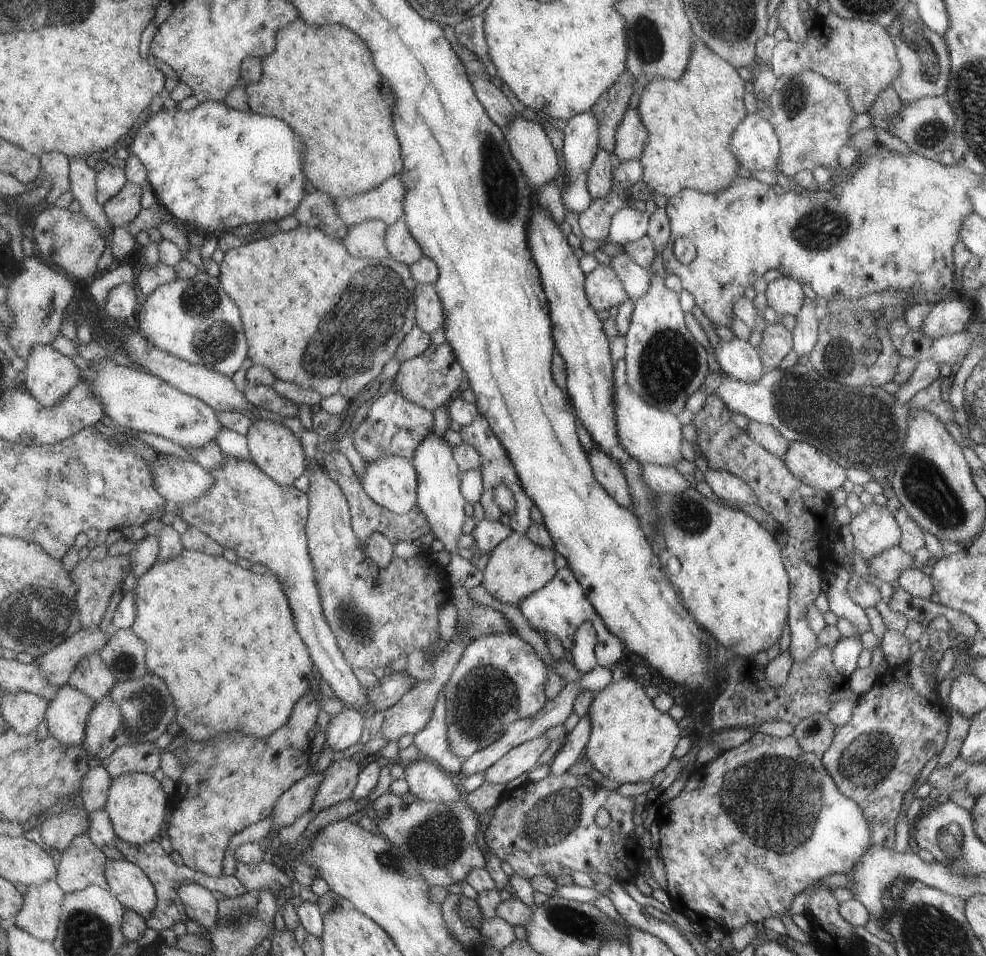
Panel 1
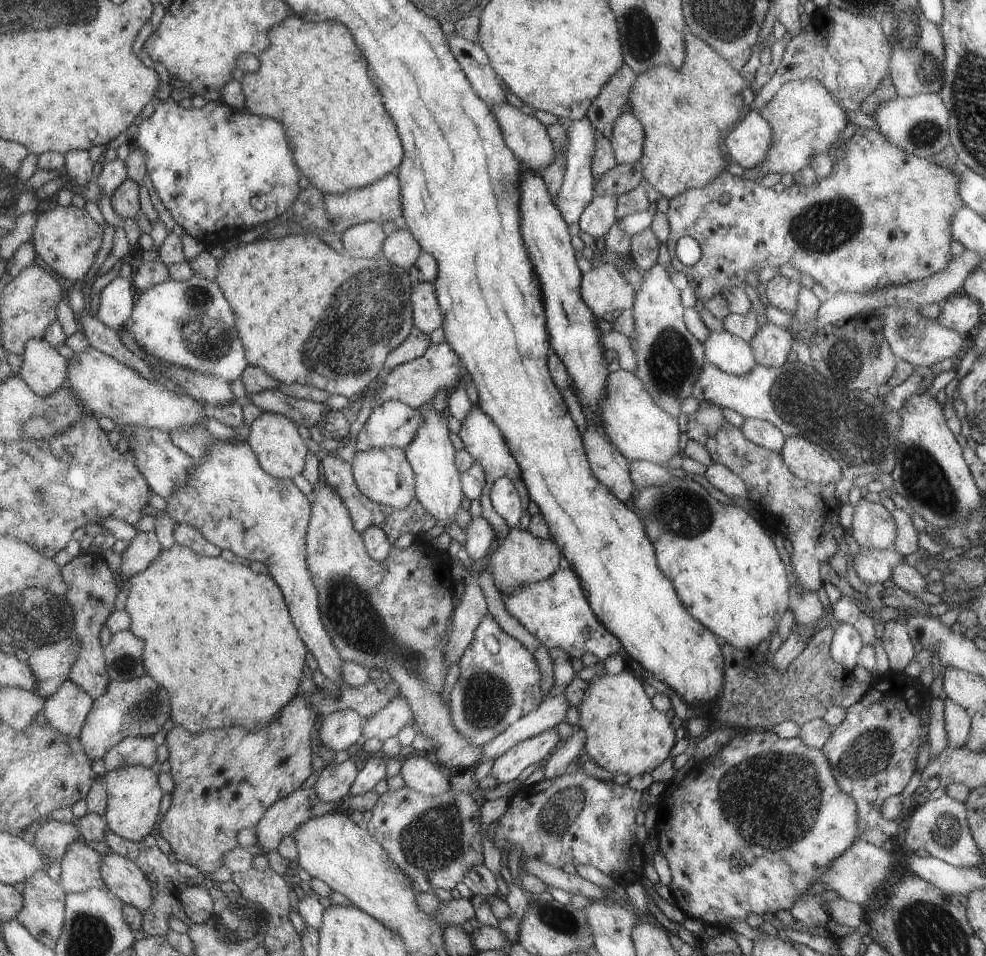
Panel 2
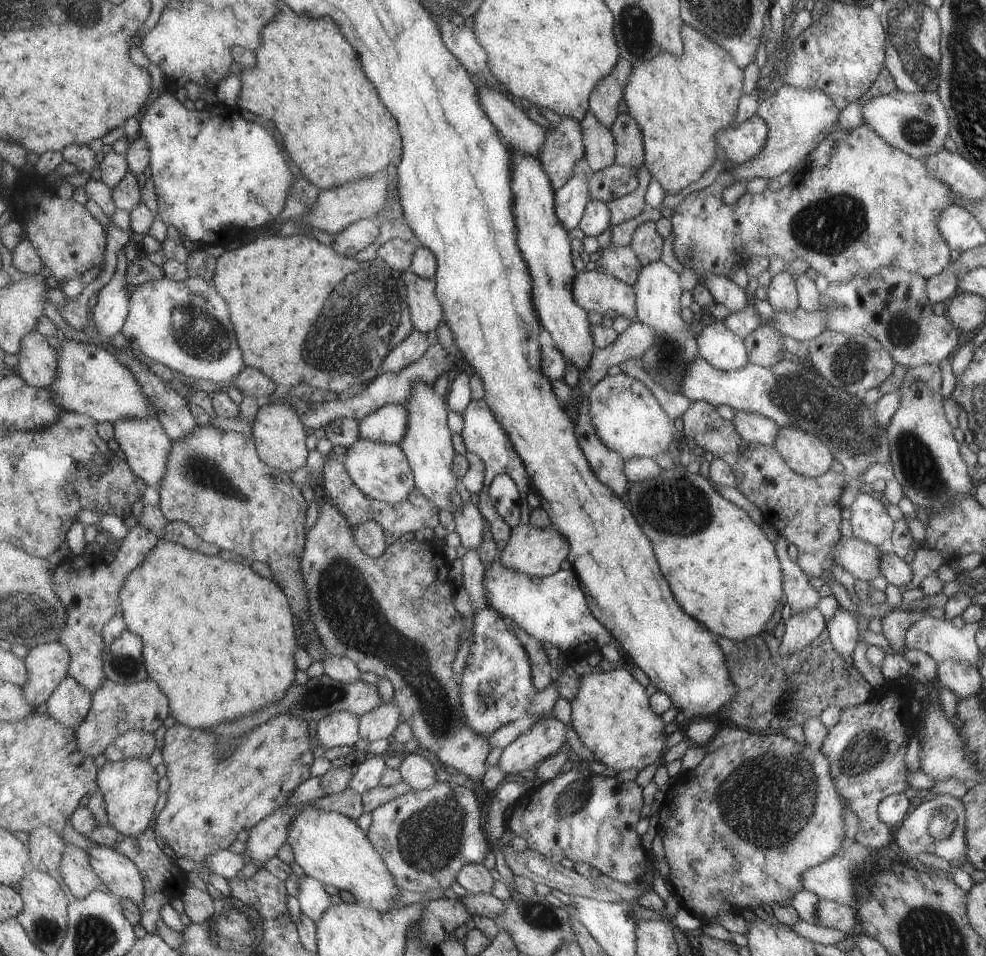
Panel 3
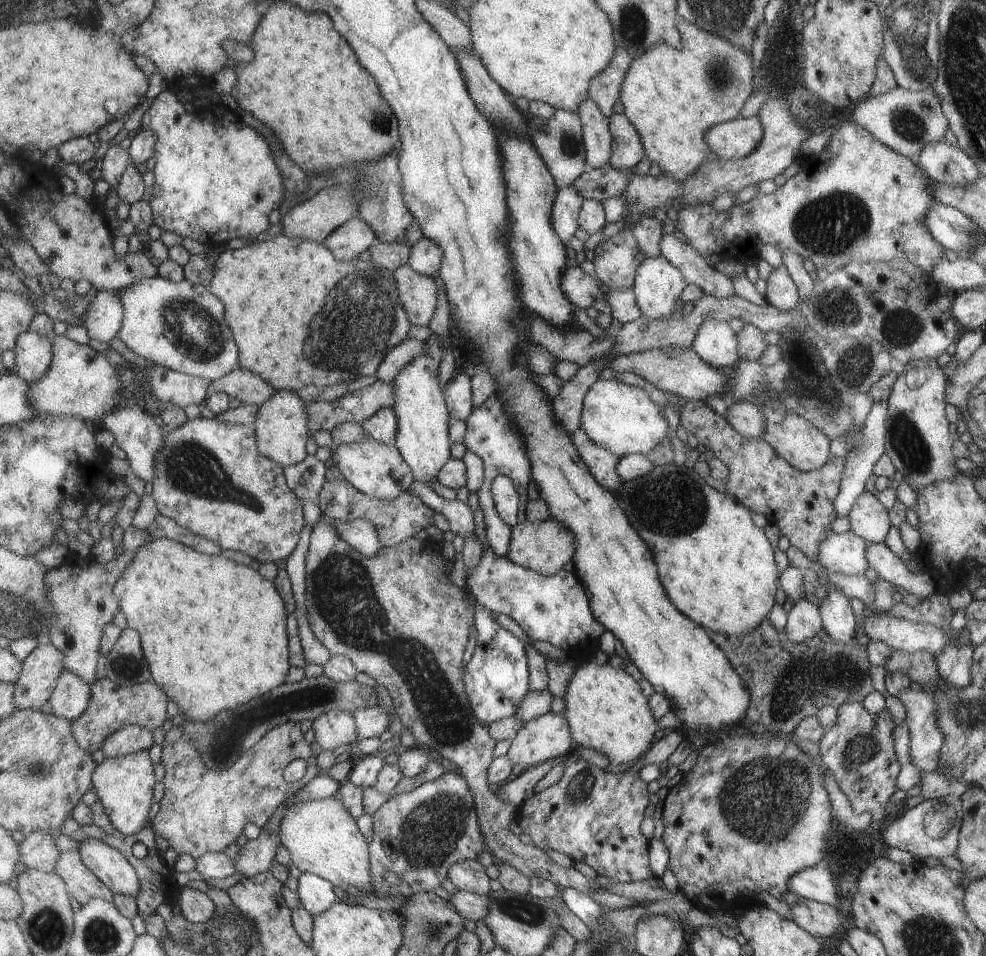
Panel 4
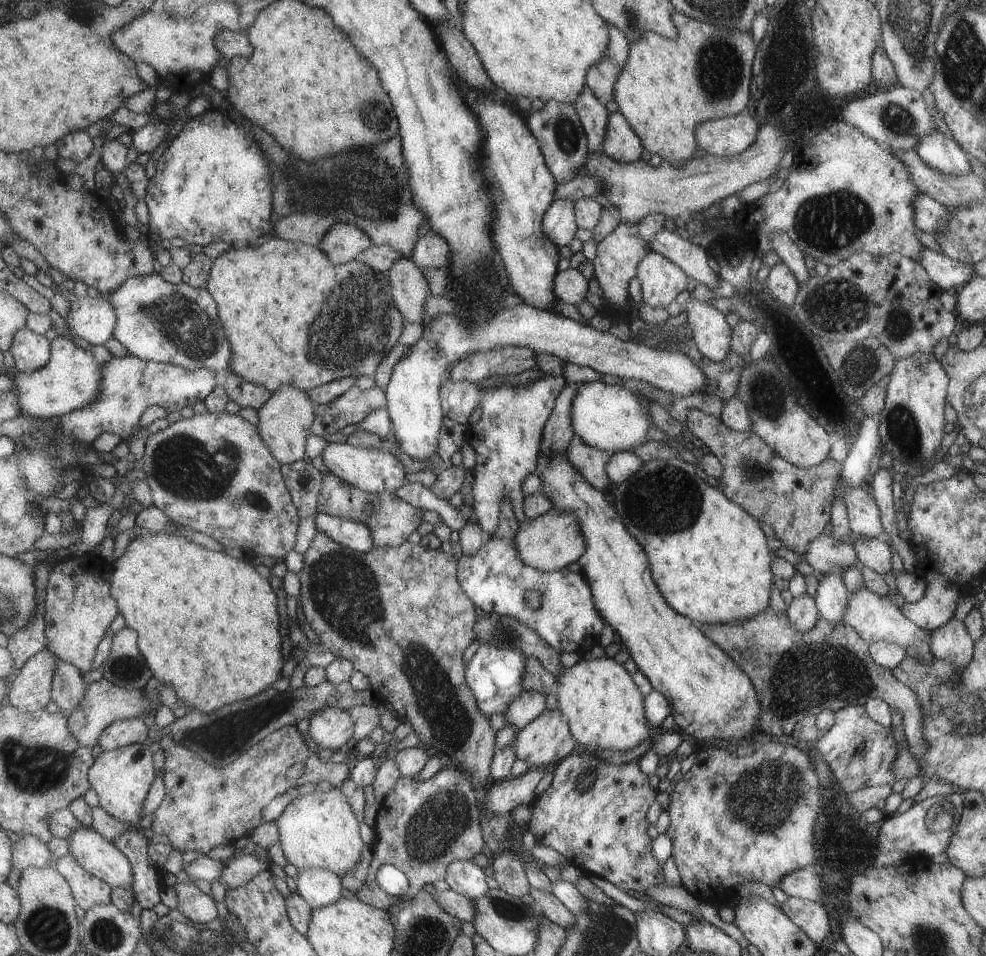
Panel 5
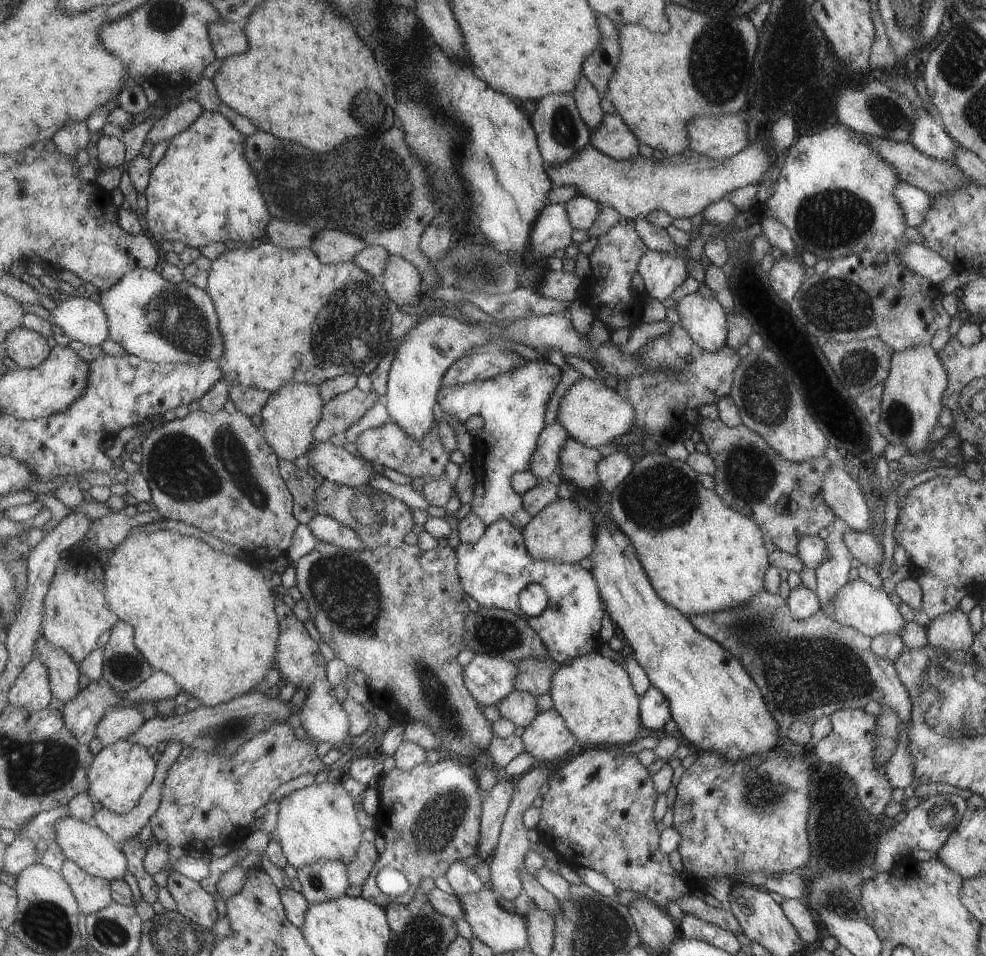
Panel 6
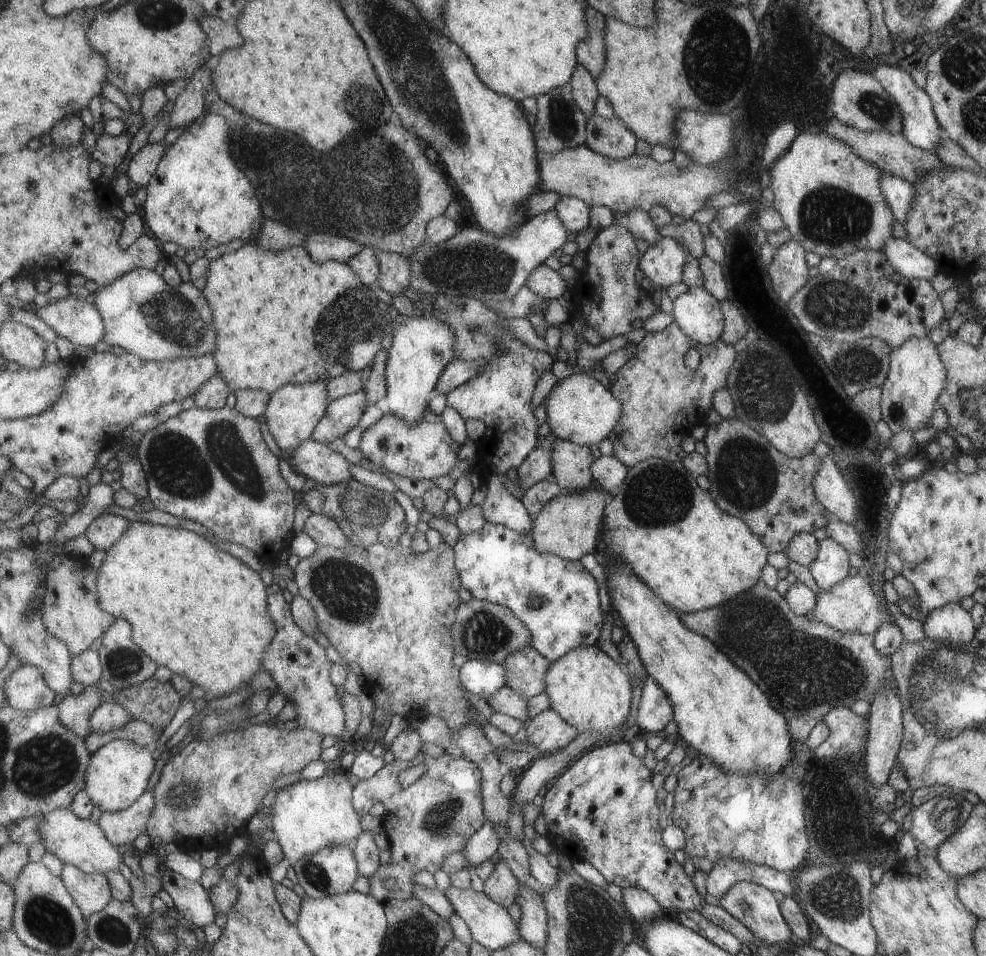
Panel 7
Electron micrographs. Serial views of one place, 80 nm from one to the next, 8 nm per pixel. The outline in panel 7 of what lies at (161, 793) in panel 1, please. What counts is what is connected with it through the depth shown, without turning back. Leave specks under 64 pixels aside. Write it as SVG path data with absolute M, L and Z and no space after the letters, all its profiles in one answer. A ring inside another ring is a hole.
M115 739L102 746L92 757L86 772L86 791L102 811L117 812L133 806L149 788L155 772L152 749L136 742Z

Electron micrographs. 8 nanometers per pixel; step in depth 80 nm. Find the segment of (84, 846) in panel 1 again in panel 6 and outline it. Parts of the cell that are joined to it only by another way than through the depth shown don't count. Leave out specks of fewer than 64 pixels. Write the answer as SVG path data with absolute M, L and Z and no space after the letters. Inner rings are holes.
M65 859L61 872L72 886L80 910L86 916L107 908L114 901L111 881L89 874L74 860Z

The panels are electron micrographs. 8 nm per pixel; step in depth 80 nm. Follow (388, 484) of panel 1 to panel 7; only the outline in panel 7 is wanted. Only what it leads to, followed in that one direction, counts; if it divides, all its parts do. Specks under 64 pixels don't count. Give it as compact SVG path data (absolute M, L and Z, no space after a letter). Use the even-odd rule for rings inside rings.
M311 438L290 456L298 474L317 484L334 485L352 478L352 466L341 453Z

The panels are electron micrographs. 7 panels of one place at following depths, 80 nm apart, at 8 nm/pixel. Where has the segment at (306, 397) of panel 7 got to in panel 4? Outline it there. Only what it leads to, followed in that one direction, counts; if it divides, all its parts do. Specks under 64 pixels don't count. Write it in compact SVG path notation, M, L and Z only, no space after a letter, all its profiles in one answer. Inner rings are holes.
M281 389L258 409L255 421L258 447L266 457L284 467L293 466L308 457L307 440L311 436L308 406L296 392Z

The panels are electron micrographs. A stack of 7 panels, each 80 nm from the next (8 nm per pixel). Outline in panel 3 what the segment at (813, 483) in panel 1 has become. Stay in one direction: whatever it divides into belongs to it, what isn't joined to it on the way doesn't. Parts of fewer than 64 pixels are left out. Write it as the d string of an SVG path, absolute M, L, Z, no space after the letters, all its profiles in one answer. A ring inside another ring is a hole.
M778 427L772 445L797 474L816 477L832 466L832 452L827 444L800 428Z

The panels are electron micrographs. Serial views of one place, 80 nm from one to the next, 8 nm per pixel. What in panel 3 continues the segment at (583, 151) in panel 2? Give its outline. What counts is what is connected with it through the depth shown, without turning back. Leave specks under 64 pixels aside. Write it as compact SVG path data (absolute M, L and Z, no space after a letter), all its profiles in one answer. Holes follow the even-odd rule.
M583 160L572 168L572 175L563 186L555 190L556 217L566 231L579 226L580 218L590 196L588 195L589 170Z

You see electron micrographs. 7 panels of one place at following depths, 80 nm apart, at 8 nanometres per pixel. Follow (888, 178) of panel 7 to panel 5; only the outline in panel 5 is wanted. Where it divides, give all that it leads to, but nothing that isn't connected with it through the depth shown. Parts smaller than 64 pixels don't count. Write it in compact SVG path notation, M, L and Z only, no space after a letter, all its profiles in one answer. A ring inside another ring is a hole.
M919 193L913 199L913 214L916 228L925 232L935 233L944 231L948 219L948 210L926 194Z

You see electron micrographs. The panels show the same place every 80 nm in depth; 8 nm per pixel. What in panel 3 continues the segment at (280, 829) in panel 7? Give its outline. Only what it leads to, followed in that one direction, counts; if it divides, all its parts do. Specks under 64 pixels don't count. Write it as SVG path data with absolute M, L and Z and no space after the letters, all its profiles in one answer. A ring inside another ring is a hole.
M309 805L300 812L300 816L294 816L288 828L288 843L293 847L295 862L305 874L318 878L324 885L334 886L339 891L347 890L357 902L369 905L379 912L396 909L391 907L399 890L394 884L392 873L353 819Z

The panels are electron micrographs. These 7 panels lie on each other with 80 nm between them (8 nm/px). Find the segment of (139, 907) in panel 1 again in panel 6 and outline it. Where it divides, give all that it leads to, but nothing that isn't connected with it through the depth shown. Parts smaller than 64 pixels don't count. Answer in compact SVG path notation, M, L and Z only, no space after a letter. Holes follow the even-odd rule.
M73 816L62 818L56 826L56 842L61 848L65 859L74 860L93 876L113 879L122 879L128 870L128 858L120 846L99 825L93 822L83 822Z

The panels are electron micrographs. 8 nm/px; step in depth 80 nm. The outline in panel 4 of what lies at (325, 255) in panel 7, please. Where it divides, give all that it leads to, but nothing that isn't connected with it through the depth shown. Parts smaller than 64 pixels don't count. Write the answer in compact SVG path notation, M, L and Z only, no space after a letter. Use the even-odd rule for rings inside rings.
M351 217L332 230L324 239L323 246L328 248L338 260L347 262L360 252L371 247L377 238L374 230L365 221Z

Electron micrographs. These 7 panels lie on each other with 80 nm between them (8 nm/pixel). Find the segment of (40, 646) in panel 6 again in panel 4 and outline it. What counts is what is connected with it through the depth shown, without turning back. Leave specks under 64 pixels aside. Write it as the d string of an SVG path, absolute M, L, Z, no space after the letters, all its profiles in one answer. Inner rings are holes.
M72 670L61 671L57 686L53 691L50 706L53 712L67 720L77 720L89 706L92 685Z

